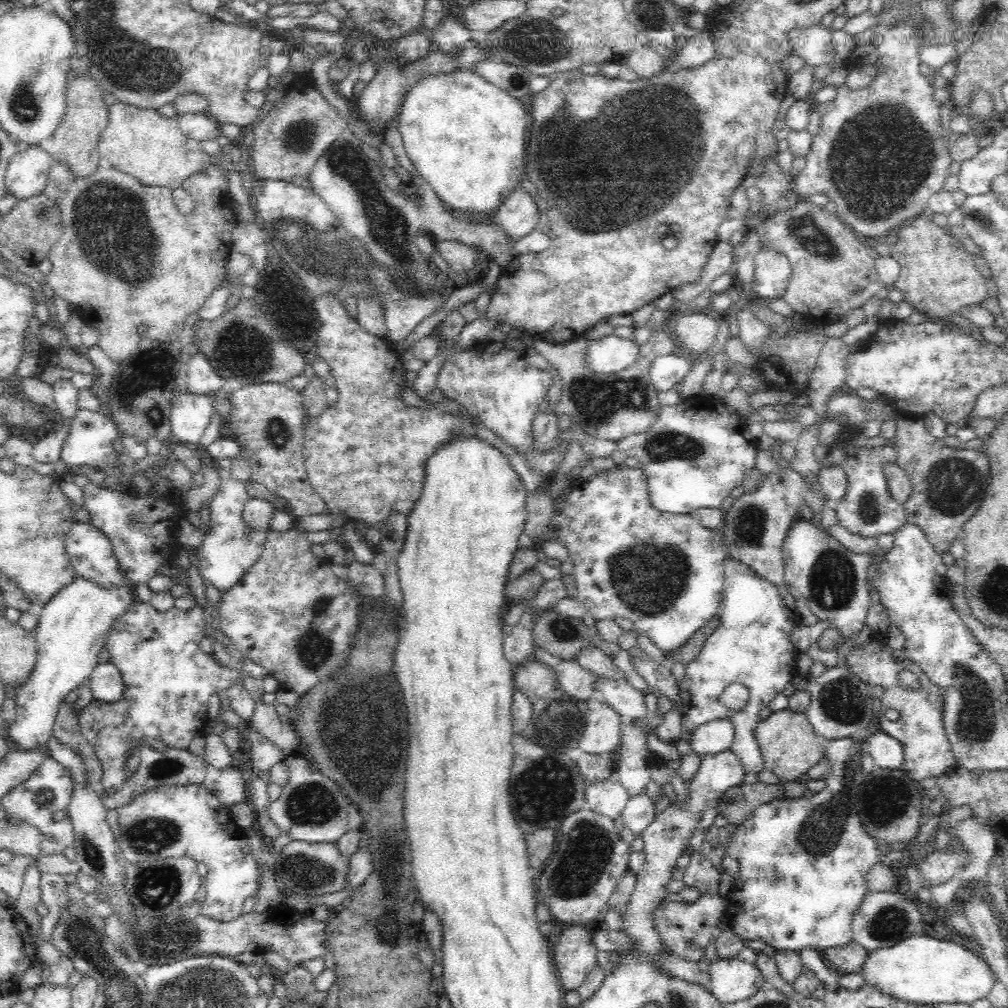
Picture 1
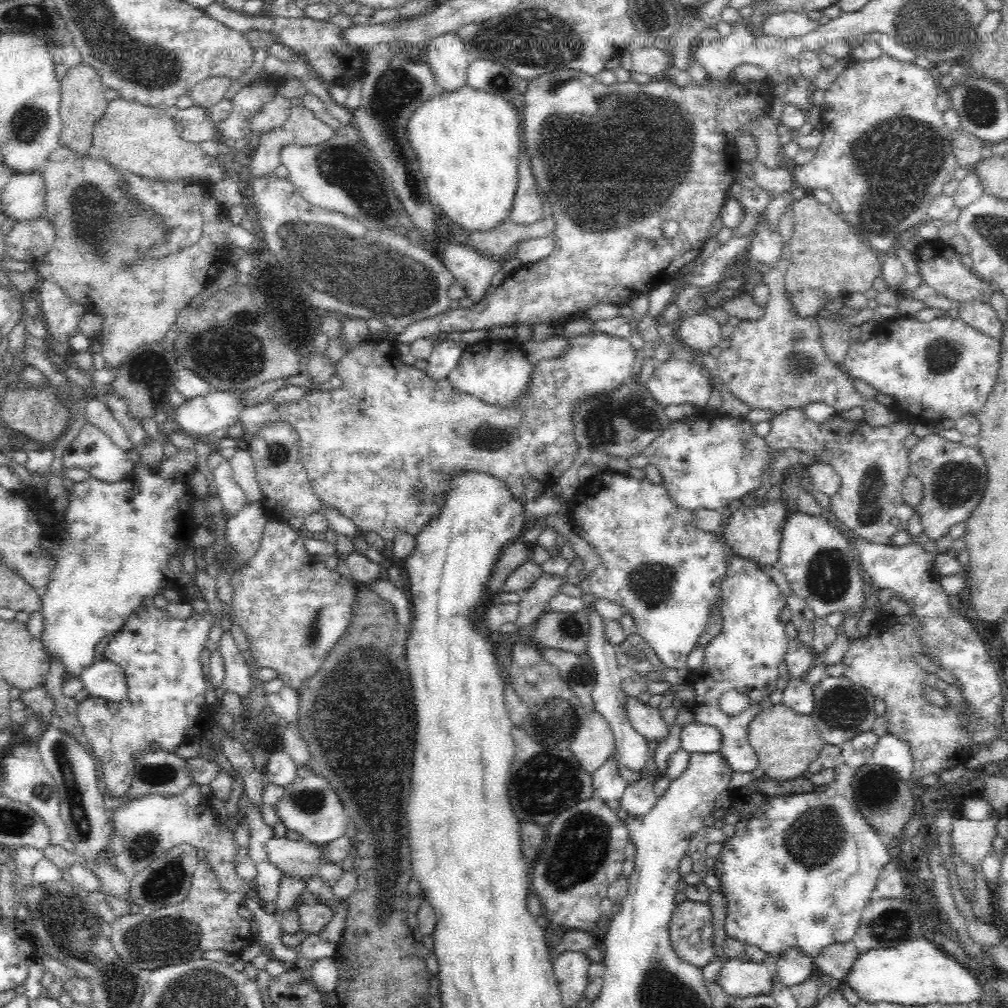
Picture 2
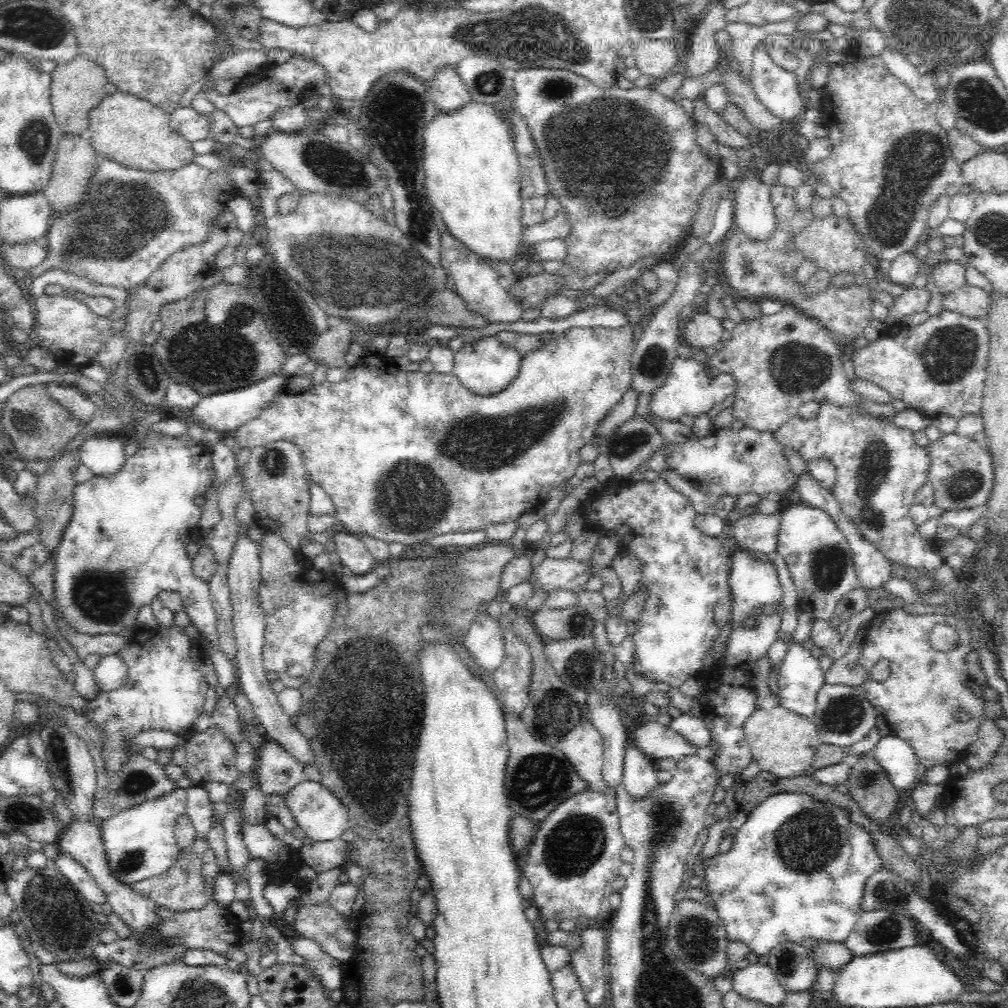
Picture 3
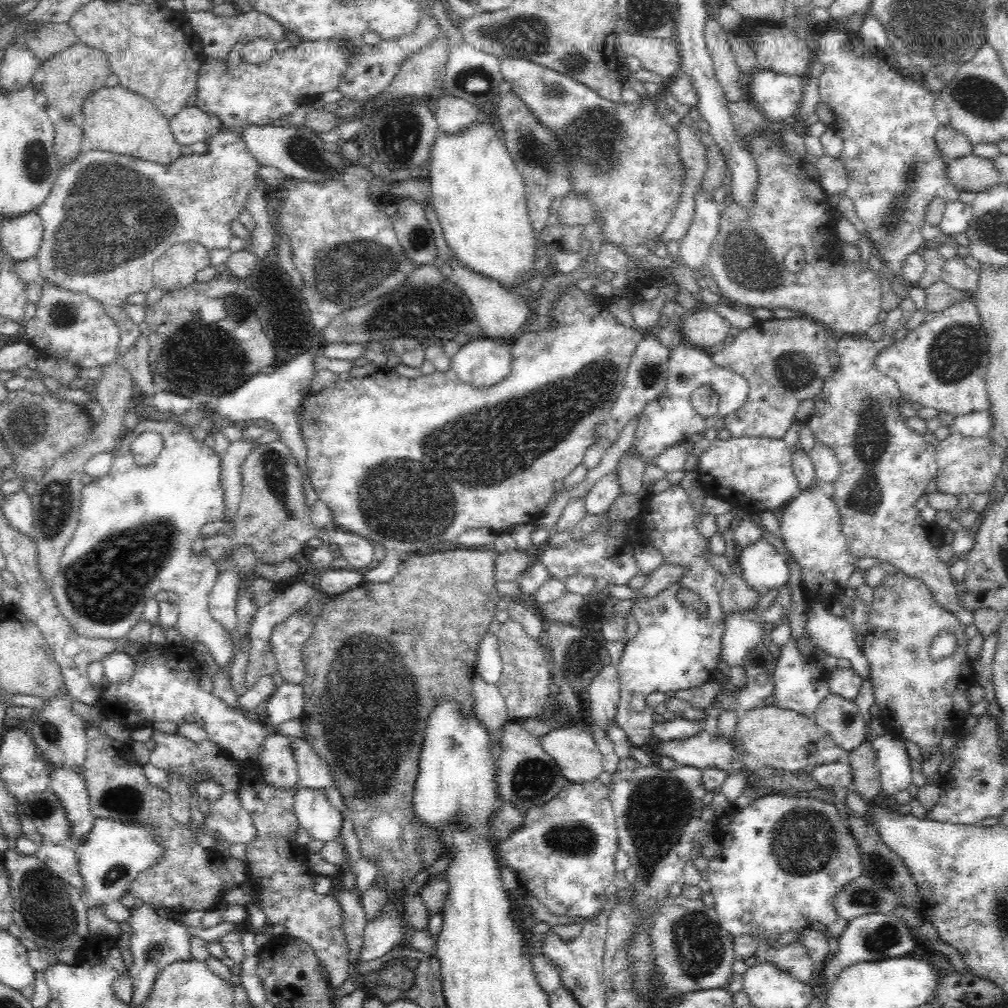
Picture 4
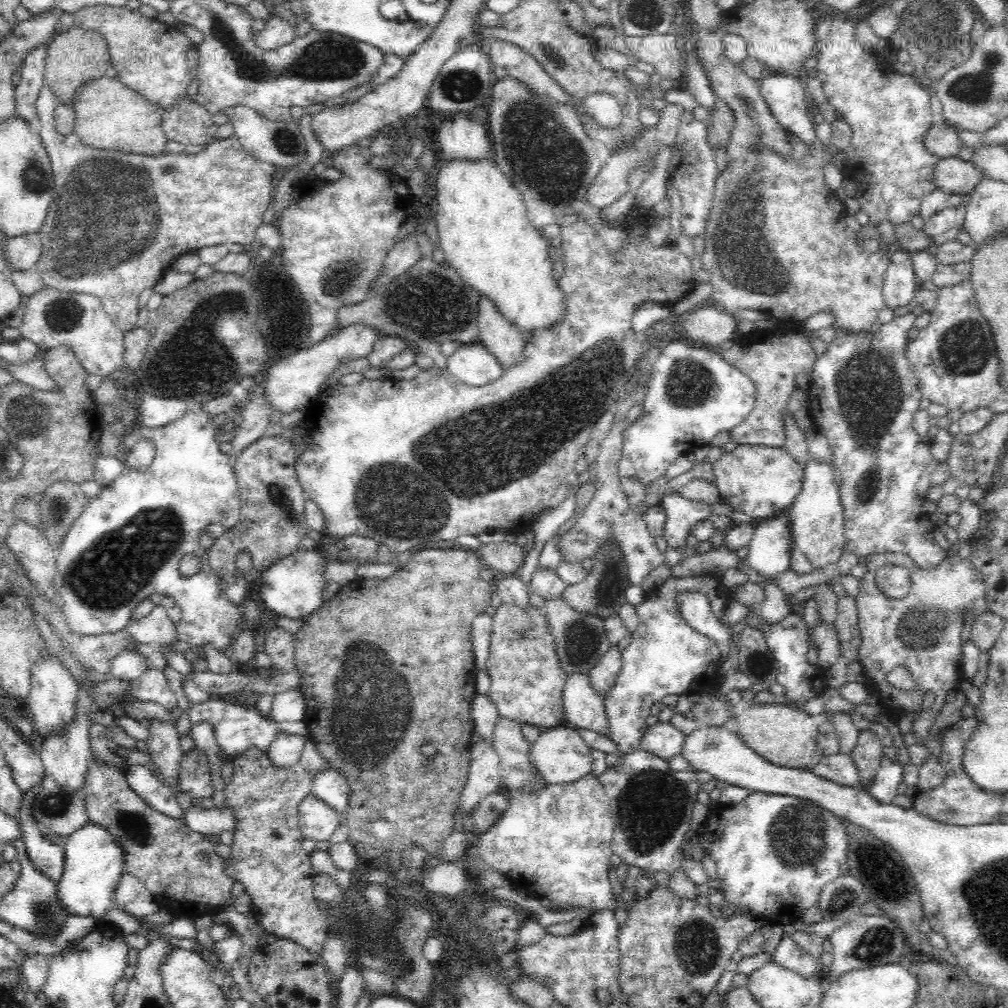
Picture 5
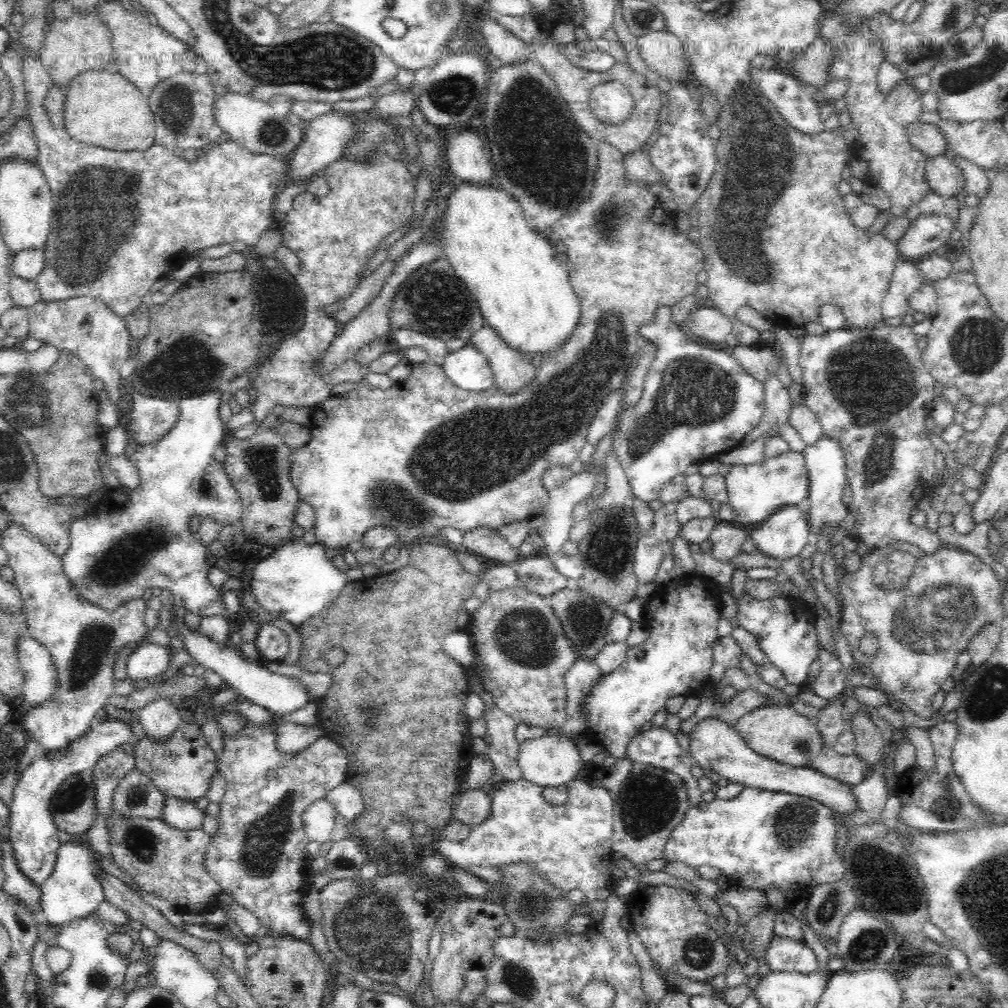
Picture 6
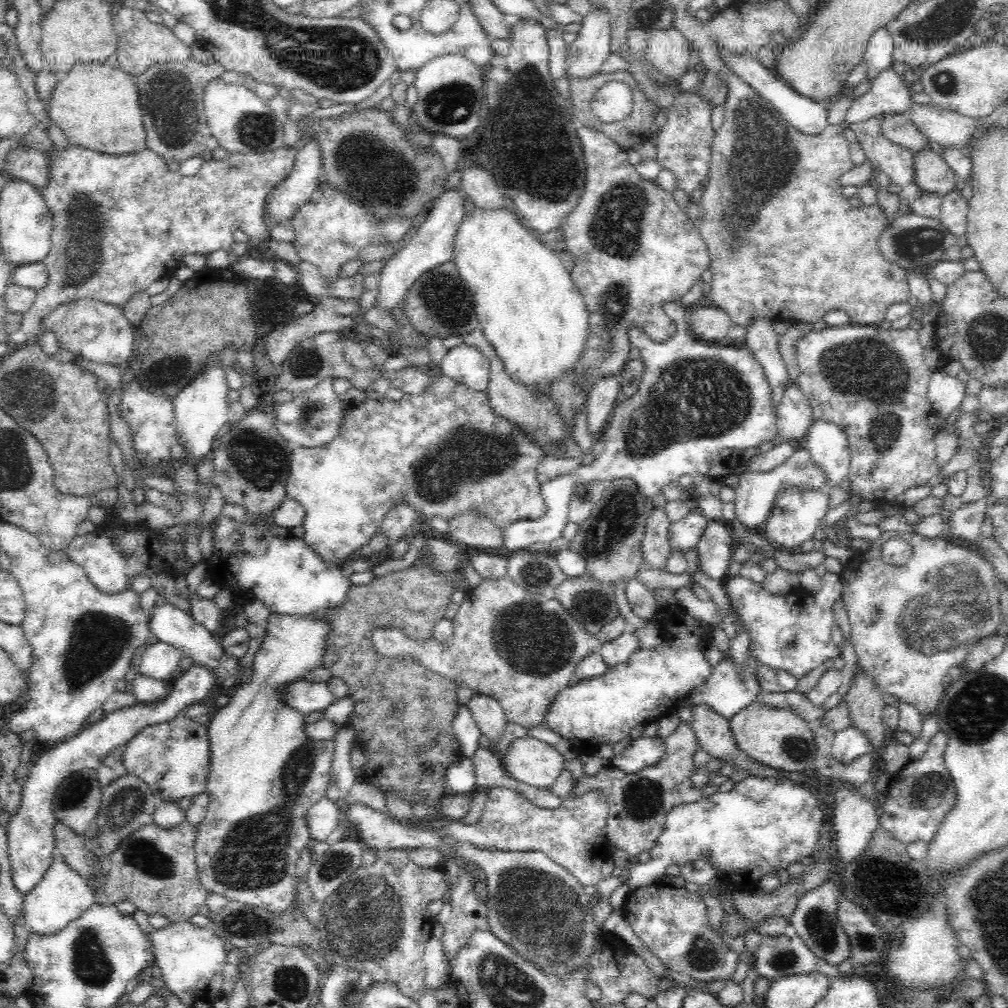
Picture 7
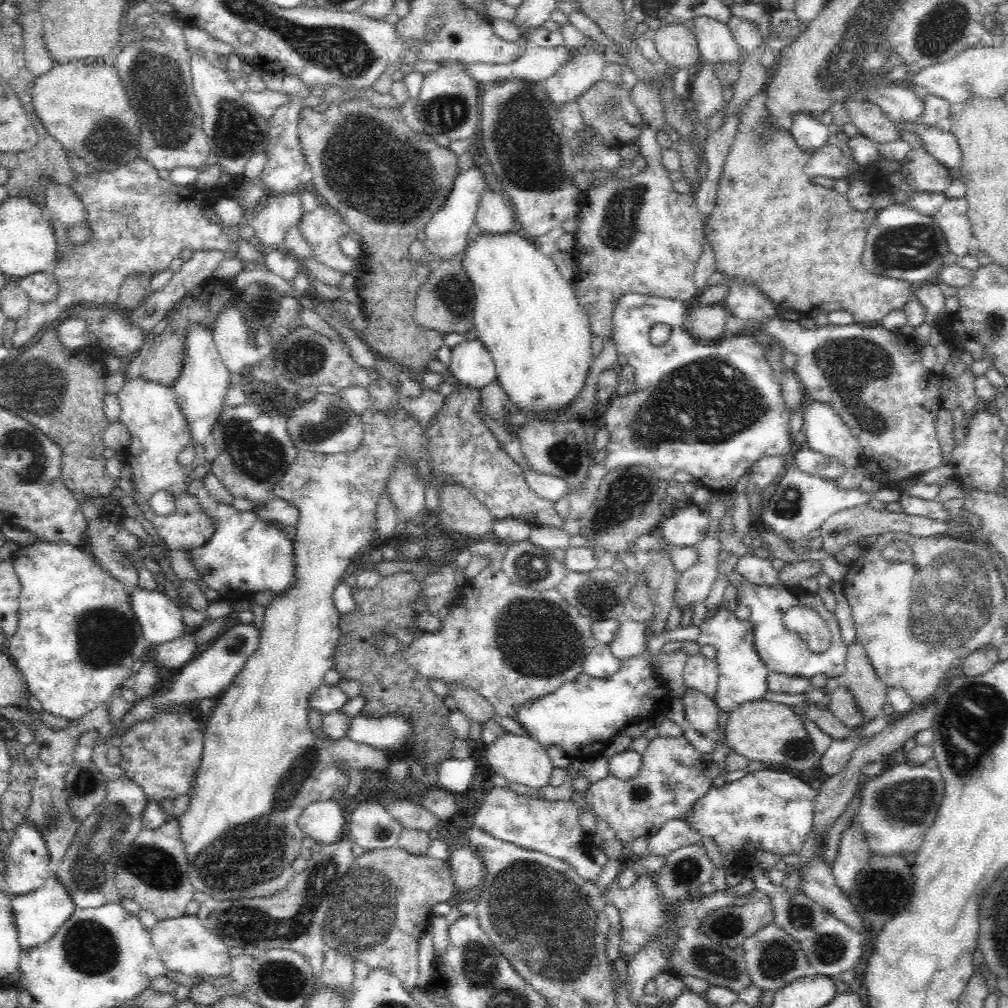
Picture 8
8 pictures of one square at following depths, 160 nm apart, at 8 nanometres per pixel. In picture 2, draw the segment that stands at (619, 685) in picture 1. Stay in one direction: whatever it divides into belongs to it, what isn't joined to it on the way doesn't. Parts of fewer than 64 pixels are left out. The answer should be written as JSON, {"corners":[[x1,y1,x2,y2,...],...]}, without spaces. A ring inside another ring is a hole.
{"corners":[[624,694,624,709,631,726,648,741,660,743,668,735,670,728,667,728,653,701,641,702,638,696]]}

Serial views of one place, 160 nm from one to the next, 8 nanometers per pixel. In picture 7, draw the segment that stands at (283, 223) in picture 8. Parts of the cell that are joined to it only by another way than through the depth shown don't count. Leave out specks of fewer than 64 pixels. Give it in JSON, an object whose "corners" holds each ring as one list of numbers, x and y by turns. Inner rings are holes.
{"corners":[[310,138,302,145,298,145,298,150,291,174,284,178,268,196,265,217,271,226,280,220,291,220,294,212,300,208,300,204,309,201,314,190,319,189,322,185,322,146,318,145,316,139]]}

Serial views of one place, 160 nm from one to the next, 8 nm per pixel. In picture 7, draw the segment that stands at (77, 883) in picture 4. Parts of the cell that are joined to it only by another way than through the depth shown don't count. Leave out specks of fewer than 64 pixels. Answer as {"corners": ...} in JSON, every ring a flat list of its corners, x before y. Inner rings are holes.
{"corners":[[194,665,182,674,182,678,173,682,173,689,164,700,154,704,138,703,106,714,103,720,89,724,68,742,58,743,54,748,45,750,34,758,22,784,20,806,5,826,12,879,22,894,29,893,42,881,53,862,57,822,53,813,53,798,59,784,72,773,96,769,104,757,114,752,115,748,125,748,144,728,168,722,182,714,190,705,208,698,208,692,212,690,216,679,208,668]]}

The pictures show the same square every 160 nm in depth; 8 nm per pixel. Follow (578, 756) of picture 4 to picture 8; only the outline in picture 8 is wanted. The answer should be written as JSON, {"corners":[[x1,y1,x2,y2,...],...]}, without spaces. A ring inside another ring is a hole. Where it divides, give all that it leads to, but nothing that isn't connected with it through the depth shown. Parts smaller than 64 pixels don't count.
{"corners":[[506,734,498,738,486,750,486,762,494,774,503,776,507,782,516,782,528,788,539,789,549,785,554,772,554,764,546,751,546,747,529,736]]}

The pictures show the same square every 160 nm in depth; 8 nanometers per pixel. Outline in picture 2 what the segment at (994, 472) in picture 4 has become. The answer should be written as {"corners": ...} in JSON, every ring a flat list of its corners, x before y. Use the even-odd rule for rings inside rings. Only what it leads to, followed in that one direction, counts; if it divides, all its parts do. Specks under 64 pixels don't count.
{"corners":[[937,433,916,437,915,445,908,450,908,469,922,483,922,498,912,512,918,513,928,539,938,542,952,526,965,522,980,502,987,485,987,468,978,447,949,441]]}

